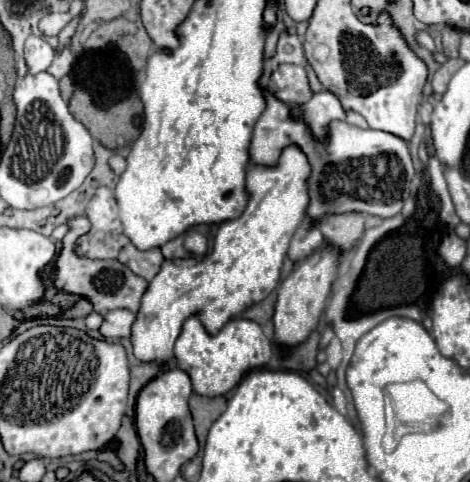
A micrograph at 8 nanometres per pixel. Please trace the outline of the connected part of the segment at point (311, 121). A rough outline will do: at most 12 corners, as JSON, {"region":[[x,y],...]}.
{"region":[[327,90],[295,106],[317,138],[331,120],[345,118],[339,98]]}

